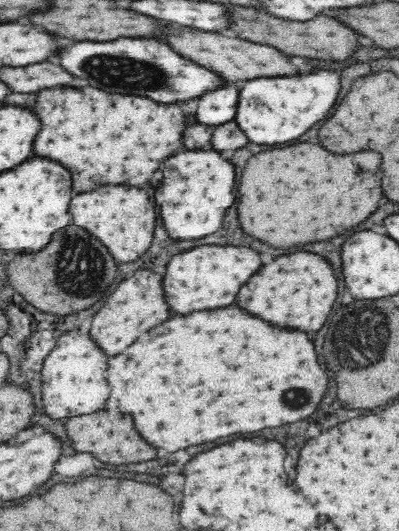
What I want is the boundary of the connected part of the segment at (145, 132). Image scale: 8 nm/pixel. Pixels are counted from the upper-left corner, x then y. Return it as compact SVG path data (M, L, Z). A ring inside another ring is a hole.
M92 86L86 90L42 90L32 112L40 120L32 154L62 164L72 176L74 192L90 192L102 184L124 184L126 178L134 186L142 186L158 162L178 146L184 130L180 110L174 106L160 106L140 96L106 94Z

